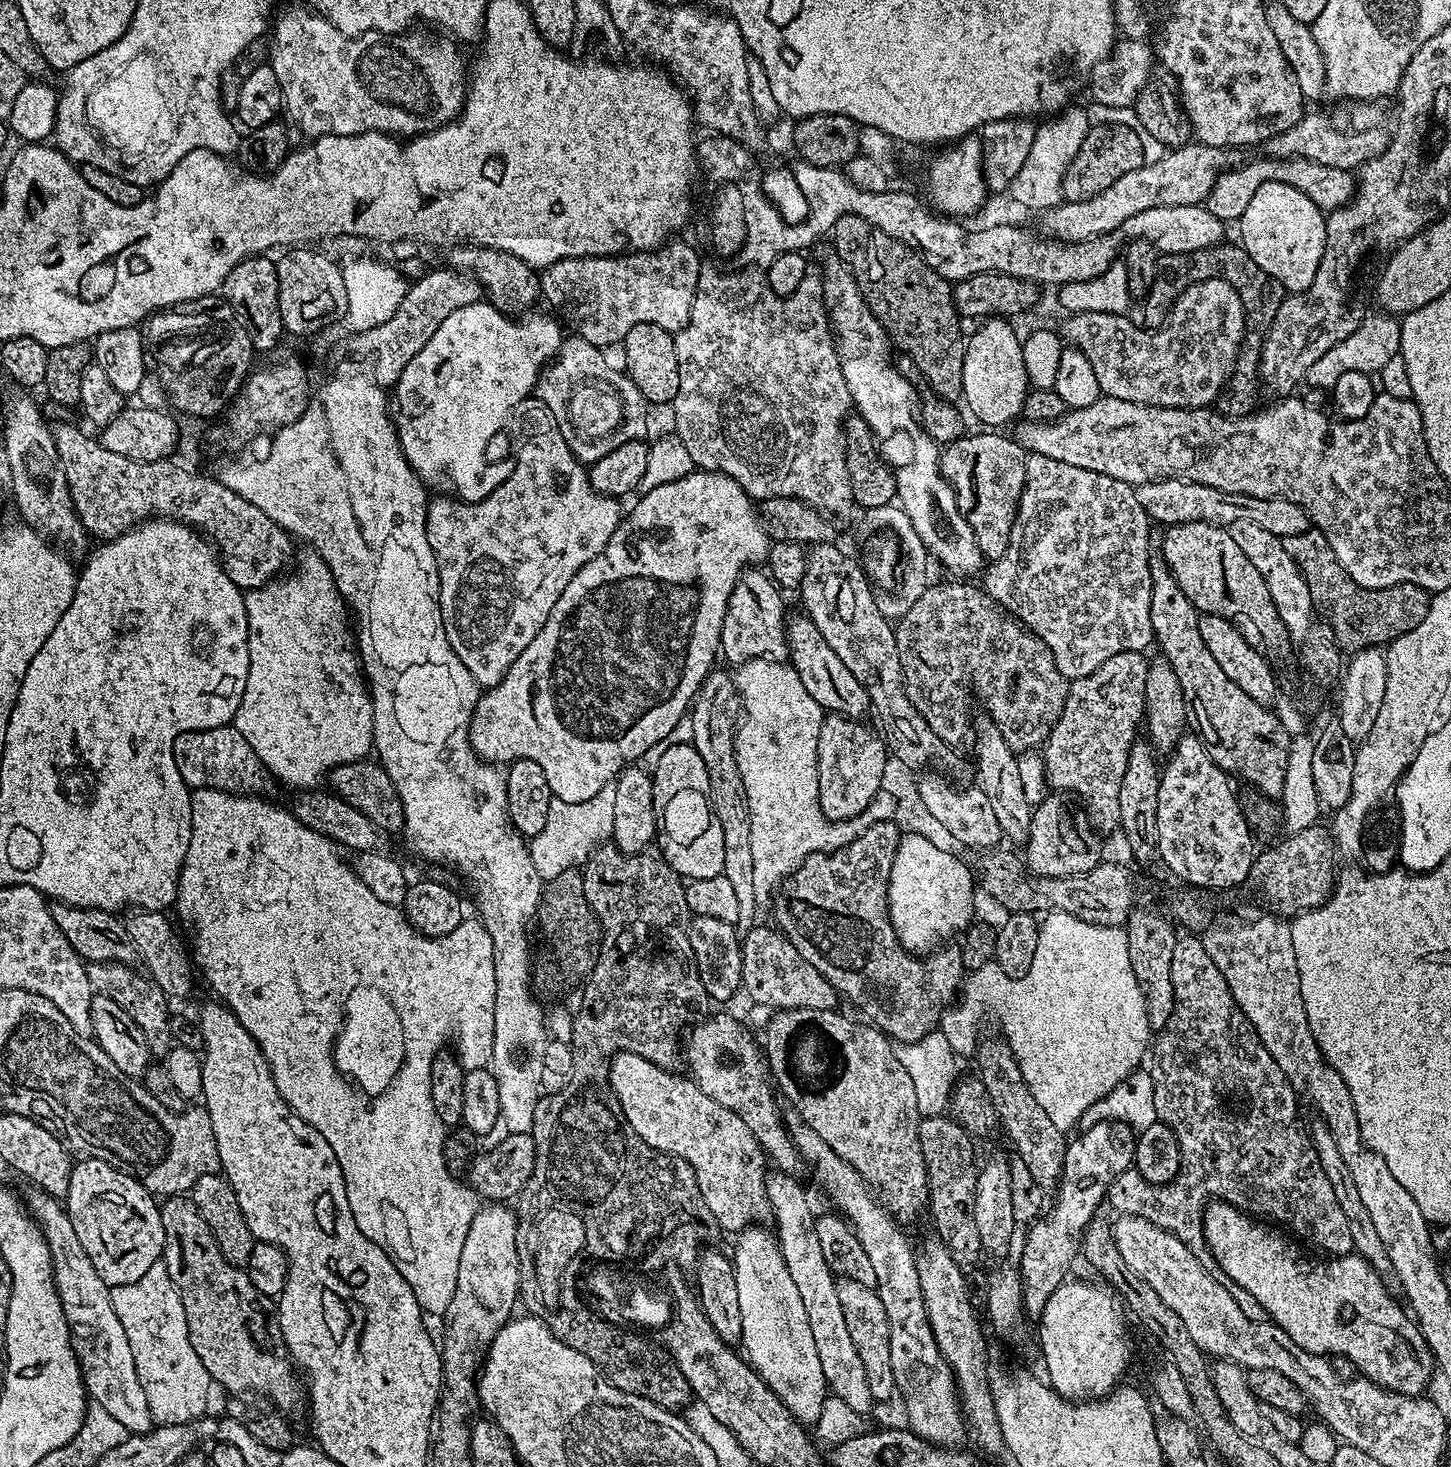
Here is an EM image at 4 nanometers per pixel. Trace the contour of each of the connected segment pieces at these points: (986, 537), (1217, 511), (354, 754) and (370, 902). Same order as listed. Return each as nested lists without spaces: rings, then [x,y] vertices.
[[[980,430],[977,436],[965,434],[953,440],[940,454],[940,472],[956,491],[956,505],[974,530],[980,552],[989,561],[1006,550],[1016,506],[1024,489],[1026,453],[1011,435],[999,436],[996,430]]]
[[[1151,480],[1136,488],[1136,497],[1149,521],[1156,520],[1163,526],[1185,524],[1186,522],[1206,522],[1231,526],[1240,520],[1248,520],[1251,524],[1262,526],[1262,530],[1270,530],[1270,534],[1293,536],[1308,531],[1310,521],[1303,508],[1289,500],[1273,498],[1263,500],[1254,496],[1230,494],[1222,490],[1214,490],[1210,486],[1192,484],[1188,480]]]
[[[309,555],[309,560],[297,572],[289,571],[279,578],[272,579],[252,591],[244,592],[244,605],[248,619],[248,657],[250,670],[246,674],[246,690],[242,694],[242,702],[236,711],[234,727],[246,738],[246,742],[254,750],[254,754],[264,763],[273,777],[276,776],[284,784],[293,784],[296,790],[312,790],[320,779],[327,777],[332,769],[349,764],[355,760],[363,760],[373,751],[372,743],[372,693],[369,692],[364,674],[360,666],[358,649],[354,643],[354,632],[350,627],[350,609],[340,597],[334,578],[319,556]]]
[[[198,788],[192,792],[192,829],[190,830],[190,850],[186,850],[186,862],[182,866],[182,874],[180,875],[180,885],[178,886],[178,894],[176,895],[175,907],[180,908],[180,912],[185,916],[186,919],[192,923],[192,932],[196,935],[196,954],[194,950],[194,960],[198,965],[198,972],[208,979],[208,984],[217,992],[219,999],[223,1003],[227,1004],[228,1009],[238,1018],[238,1022],[242,1022],[242,1026],[246,1026],[246,1030],[251,1037],[258,1042],[258,1046],[262,1050],[263,1056],[266,1058],[267,1065],[270,1066],[272,1077],[274,1078],[274,1084],[278,1086],[279,1093],[282,1094],[282,1098],[289,1106],[296,1106],[298,1098],[304,1098],[308,1100],[314,1106],[322,1108],[326,1104],[326,1110],[332,1110],[328,1108],[328,1104],[332,1104],[332,1094],[334,1094],[335,1084],[345,1084],[343,1080],[328,1080],[328,1088],[324,1088],[324,1084],[320,1084],[320,1088],[312,1088],[312,1084],[316,1084],[316,1080],[311,1080],[309,1074],[311,1072],[321,1069],[329,1069],[332,1063],[332,1032],[336,1032],[336,1020],[340,1020],[340,996],[344,996],[344,992],[348,992],[348,988],[352,988],[352,984],[356,984],[356,980],[368,980],[368,984],[380,984],[380,988],[384,992],[388,992],[390,998],[394,998],[395,1004],[398,1006],[400,1011],[400,1027],[402,1034],[407,1040],[410,1041],[413,1046],[416,1047],[414,1055],[418,1058],[425,1059],[426,1062],[432,1062],[434,1059],[432,1040],[420,1040],[420,1028],[424,1028],[424,1024],[436,1024],[436,1028],[440,1028],[440,1032],[444,1032],[444,1028],[460,1028],[460,1036],[454,1041],[454,1047],[457,1048],[455,1051],[458,1053],[458,1059],[460,1065],[464,1069],[469,1068],[488,1068],[492,1062],[492,1051],[494,1050],[494,942],[492,941],[492,935],[488,932],[487,927],[479,919],[464,918],[461,924],[456,930],[446,934],[444,937],[428,937],[418,932],[414,925],[408,920],[407,916],[400,908],[391,908],[386,902],[382,902],[374,894],[374,890],[370,890],[370,886],[366,886],[366,882],[362,882],[362,878],[356,876],[356,869],[351,863],[348,864],[339,856],[337,845],[333,841],[329,840],[328,837],[318,834],[314,830],[310,830],[310,826],[302,826],[298,822],[298,818],[293,814],[287,807],[279,808],[276,804],[271,804],[268,800],[260,800],[259,795],[256,794],[245,794],[242,796],[236,796],[232,792],[219,792],[213,788]]]

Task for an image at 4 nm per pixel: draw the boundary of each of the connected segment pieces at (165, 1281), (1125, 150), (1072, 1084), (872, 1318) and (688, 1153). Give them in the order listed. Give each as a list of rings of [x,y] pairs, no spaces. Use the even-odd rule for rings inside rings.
[[[163,1259],[154,1262],[138,1282],[112,1288],[112,1305],[114,1314],[118,1314],[118,1322],[122,1322],[122,1330],[126,1330],[126,1342],[130,1342],[130,1350],[134,1350],[134,1370],[138,1374],[138,1382],[142,1382],[142,1390],[146,1390],[146,1402],[153,1421],[161,1425],[199,1420],[209,1411],[208,1391],[214,1388],[214,1382],[208,1377],[206,1366],[202,1366],[202,1358],[198,1358],[198,1354],[194,1354],[194,1346],[190,1346],[186,1310],[182,1310],[182,1298],[178,1298],[178,1290],[174,1282],[170,1282]]]
[[[1100,124],[1097,128],[1096,125],[1089,127],[1086,138],[1082,138],[1082,146],[1078,146],[1078,152],[1074,154],[1062,178],[1065,201],[1094,198],[1112,182],[1117,182],[1122,174],[1127,174],[1145,163],[1145,141],[1141,133],[1133,128],[1127,128],[1124,124]]]
[[[1064,912],[1047,913],[1039,921],[1040,933],[1038,934],[1038,951],[1034,954],[1034,962],[1030,966],[1030,974],[1022,978],[1012,980],[1010,986],[1012,992],[1016,992],[1016,1051],[1020,1052],[1018,1066],[1022,1070],[1022,1078],[1026,1078],[1026,1086],[1030,1086],[1030,1094],[1034,1094],[1034,1099],[1042,1110],[1046,1110],[1046,1115],[1050,1117],[1050,1122],[1058,1126],[1061,1130],[1069,1130],[1087,1112],[1091,1113],[1098,1103],[1114,1086],[1118,1086],[1126,1077],[1132,1075],[1141,1067],[1140,1059],[1144,1056],[1144,1051],[1149,1051],[1150,1037],[1154,1029],[1148,1015],[1146,1014],[1146,1002],[1140,989],[1138,978],[1134,978],[1134,970],[1130,970],[1130,950],[1126,946],[1126,931],[1123,927],[1107,928],[1102,925],[1092,925],[1090,922],[1080,921]]]
[[[836,1280],[839,1301],[845,1314],[847,1329],[866,1370],[866,1381],[873,1401],[888,1400],[897,1391],[896,1379],[890,1362],[890,1326],[886,1322],[886,1306],[873,1286],[862,1286],[862,1282]]]
[[[620,1052],[612,1057],[608,1070],[612,1092],[630,1126],[634,1126],[634,1134],[646,1146],[682,1158],[691,1166],[702,1198],[719,1227],[721,1224],[731,1234],[739,1234],[757,1222],[768,1220],[770,1164],[758,1138],[750,1134],[750,1126],[734,1110],[726,1110],[726,1106],[714,1102],[687,1075],[676,1074],[633,1052]]]

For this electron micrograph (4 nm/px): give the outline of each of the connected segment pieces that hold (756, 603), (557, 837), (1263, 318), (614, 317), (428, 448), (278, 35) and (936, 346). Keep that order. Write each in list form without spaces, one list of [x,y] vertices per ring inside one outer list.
[[[748,570],[743,573],[739,583],[736,584],[734,590],[731,591],[730,602],[727,603],[726,614],[722,618],[722,634],[720,635],[720,652],[728,660],[733,660],[733,665],[739,666],[745,660],[779,660],[783,661],[788,655],[788,634],[786,631],[786,611],[784,612],[784,602],[780,595],[781,591],[777,588],[775,581],[772,580],[767,573],[758,570]]]
[[[615,781],[607,783],[602,790],[598,790],[593,798],[586,802],[568,803],[553,797],[550,802],[549,813],[546,814],[545,829],[540,834],[531,837],[529,841],[529,856],[531,864],[545,881],[575,867],[584,847],[586,851],[593,851],[601,842],[607,841],[613,832],[615,809]]]
[[[1221,242],[1214,248],[1203,248],[1202,250],[1194,250],[1193,252],[1182,252],[1174,255],[1165,255],[1162,264],[1174,264],[1174,266],[1186,266],[1192,264],[1192,260],[1198,256],[1198,260],[1202,262],[1200,266],[1204,266],[1204,278],[1215,276],[1217,273],[1223,279],[1230,281],[1238,290],[1238,294],[1244,303],[1244,322],[1249,329],[1257,328],[1260,334],[1267,332],[1270,322],[1274,322],[1274,314],[1278,314],[1278,306],[1285,298],[1284,287],[1274,278],[1270,278],[1270,274],[1266,274],[1266,270],[1262,270],[1262,266],[1258,266],[1258,262],[1254,262],[1250,258],[1250,254],[1246,254],[1246,250],[1242,246],[1235,243]]]
[[[669,239],[660,247],[646,252],[629,251],[618,256],[562,258],[550,265],[540,276],[539,291],[543,299],[544,296],[548,299],[549,306],[553,308],[551,311],[565,325],[568,323],[575,335],[601,350],[607,349],[607,344],[619,345],[626,338],[628,331],[639,324],[662,326],[662,330],[675,334],[688,320],[702,267],[702,261],[696,257],[695,250],[686,241],[675,239]]]
[[[487,302],[462,306],[454,310],[454,314],[449,314],[434,334],[430,334],[430,342],[406,362],[406,370],[402,370],[398,382],[392,385],[390,415],[400,448],[421,484],[429,489],[447,490],[465,504],[477,504],[510,478],[511,463],[488,464],[488,443],[499,434],[504,416],[511,412],[513,415],[523,400],[535,393],[542,369],[557,355],[562,343],[561,325],[551,315],[532,315],[513,318]]]
[[[301,6],[301,8],[288,8],[280,17],[277,15],[274,20],[274,27],[271,29],[270,37],[272,36],[272,42],[270,41],[270,66],[274,70],[274,78],[278,78],[278,86],[280,87],[280,95],[282,97],[282,108],[286,113],[288,111],[287,119],[291,121],[293,125],[297,124],[302,131],[308,135],[308,138],[315,138],[317,136],[353,136],[359,132],[387,132],[389,134],[395,134],[400,138],[411,138],[413,136],[423,136],[425,132],[433,132],[435,128],[441,128],[444,124],[449,124],[452,120],[455,120],[460,115],[460,109],[464,107],[466,99],[466,60],[460,57],[460,52],[456,49],[457,41],[452,40],[435,40],[435,38],[429,39],[399,39],[397,46],[383,46],[373,44],[373,38],[369,37],[368,40],[359,40],[357,36],[349,38],[346,34],[342,34],[342,30],[338,30],[331,22],[325,18],[325,16],[318,16],[311,8],[307,6]]]
[[[840,216],[830,233],[835,255],[852,269],[868,308],[884,327],[897,353],[905,352],[916,363],[924,380],[944,402],[961,399],[965,337],[960,337],[961,317],[952,301],[953,285],[940,277],[900,240],[882,234],[866,218]]]

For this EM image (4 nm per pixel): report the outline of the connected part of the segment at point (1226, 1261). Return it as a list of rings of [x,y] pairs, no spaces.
[[[1209,1203],[1204,1210],[1204,1243],[1216,1260],[1217,1269],[1241,1293],[1244,1291],[1246,1295],[1253,1296],[1257,1306],[1265,1312],[1261,1313],[1271,1323],[1286,1330],[1286,1334],[1290,1334],[1290,1338],[1294,1338],[1294,1342],[1298,1342],[1302,1350],[1310,1350],[1310,1354],[1329,1358],[1345,1356],[1360,1371],[1357,1373],[1363,1379],[1372,1380],[1378,1386],[1389,1388],[1391,1392],[1403,1396],[1420,1396],[1423,1388],[1425,1391],[1432,1383],[1432,1352],[1405,1305],[1388,1293],[1388,1288],[1384,1285],[1385,1277],[1367,1260],[1355,1254],[1324,1258],[1328,1260],[1311,1260],[1308,1256],[1300,1256],[1301,1245],[1291,1235],[1283,1231],[1271,1232],[1267,1226],[1269,1227],[1267,1223],[1241,1212],[1232,1204]]]

